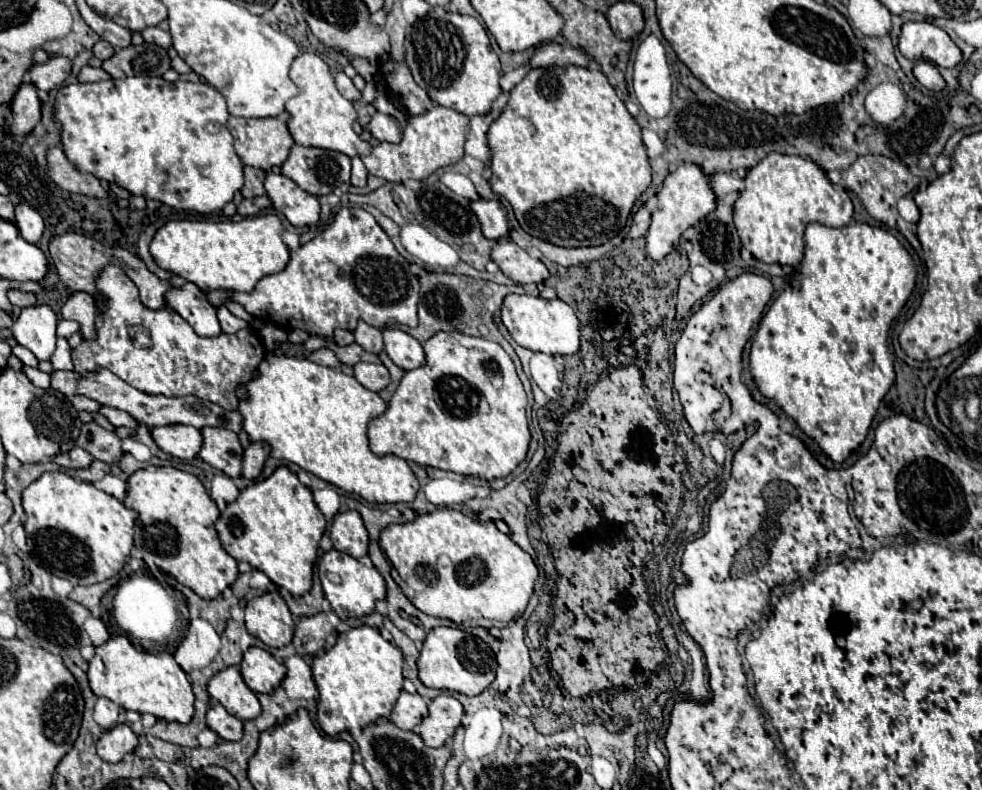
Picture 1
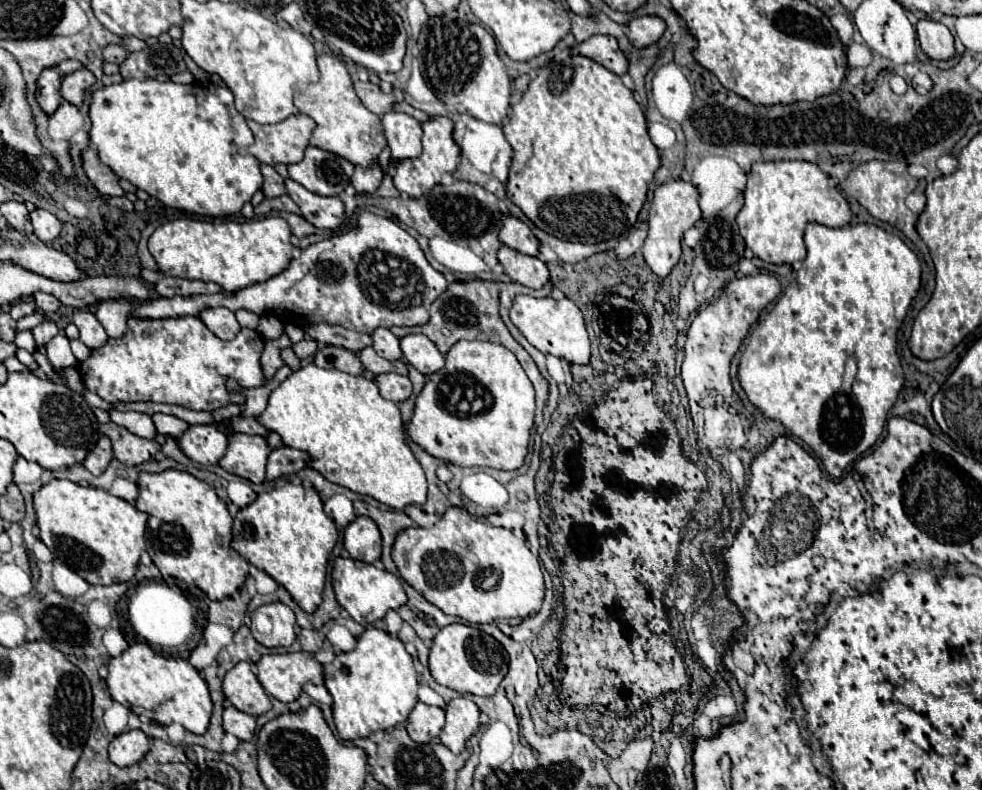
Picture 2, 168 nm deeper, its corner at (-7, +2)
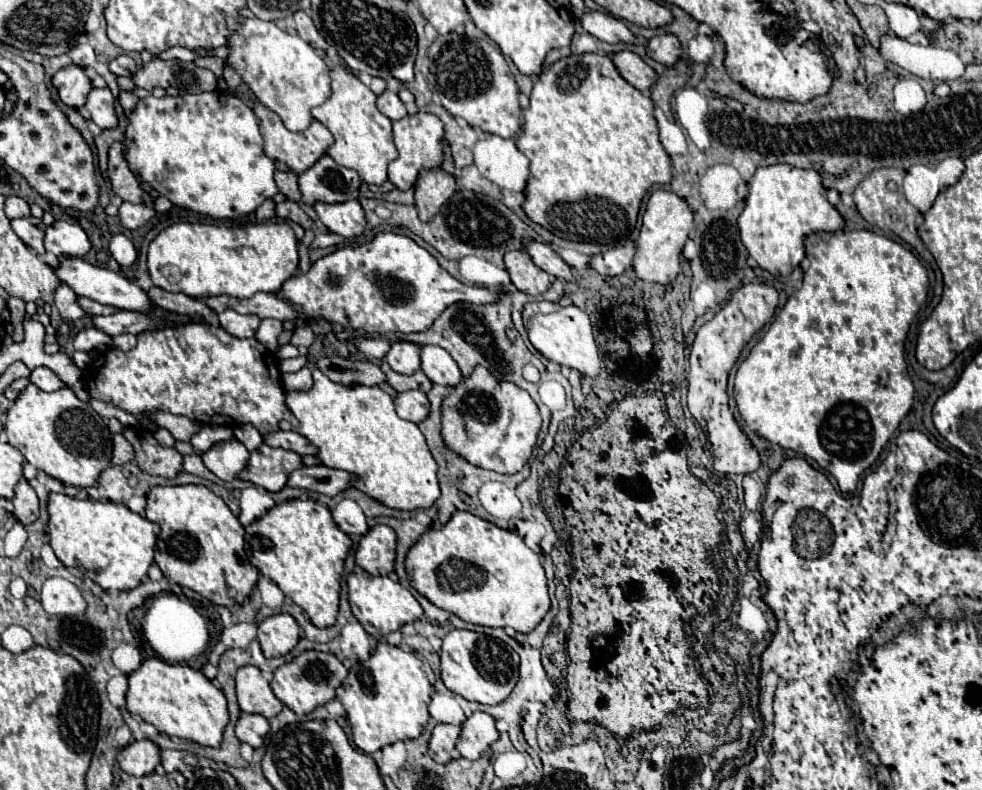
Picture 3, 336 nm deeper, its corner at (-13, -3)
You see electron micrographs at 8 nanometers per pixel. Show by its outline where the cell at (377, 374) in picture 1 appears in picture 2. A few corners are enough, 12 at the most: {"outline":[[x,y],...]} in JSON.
{"outline":[[379,374],[377,386],[385,400],[405,402],[413,394],[411,380]]}

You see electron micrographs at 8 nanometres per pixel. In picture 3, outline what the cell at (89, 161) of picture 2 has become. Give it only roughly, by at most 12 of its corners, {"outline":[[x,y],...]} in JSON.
{"outline":[[123,145],[109,147],[107,175],[113,193],[127,203],[147,203],[123,159]]}

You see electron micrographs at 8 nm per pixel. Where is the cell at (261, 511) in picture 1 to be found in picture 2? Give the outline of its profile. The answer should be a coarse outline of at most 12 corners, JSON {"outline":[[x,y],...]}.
{"outline":[[287,482],[239,510],[231,546],[307,614],[337,526]]}

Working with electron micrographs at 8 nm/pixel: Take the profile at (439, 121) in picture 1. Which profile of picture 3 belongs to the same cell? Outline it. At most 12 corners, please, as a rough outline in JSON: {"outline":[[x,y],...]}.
{"outline":[[441,167],[423,169],[415,207],[429,221],[455,193],[455,177]]}

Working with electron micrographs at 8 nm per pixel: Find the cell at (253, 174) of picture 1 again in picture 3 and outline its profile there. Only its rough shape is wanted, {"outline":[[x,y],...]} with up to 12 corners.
{"outline":[[275,171],[279,193],[301,201],[297,173]]}

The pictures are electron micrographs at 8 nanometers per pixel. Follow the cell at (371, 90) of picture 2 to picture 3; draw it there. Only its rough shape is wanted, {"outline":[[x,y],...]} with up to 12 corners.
{"outline":[[397,93],[377,95],[377,109],[391,121],[407,115]]}

